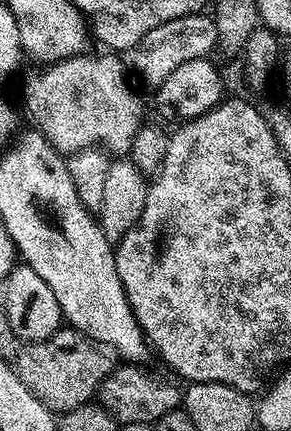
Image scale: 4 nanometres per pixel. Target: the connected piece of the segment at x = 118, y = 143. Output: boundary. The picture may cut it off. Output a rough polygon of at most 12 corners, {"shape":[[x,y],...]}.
{"shape":[[122,56],[67,57],[23,105],[59,153],[123,155],[144,124]]}

